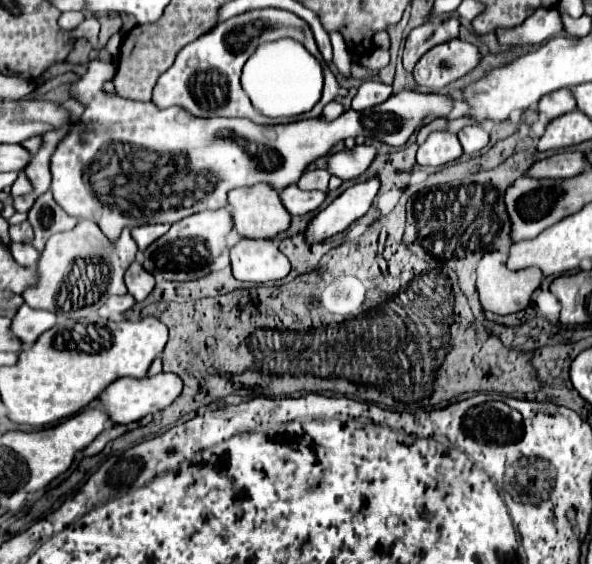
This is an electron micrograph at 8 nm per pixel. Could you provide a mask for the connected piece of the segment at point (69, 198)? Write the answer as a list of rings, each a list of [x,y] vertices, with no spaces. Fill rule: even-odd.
[[[92,59],[88,63],[88,69],[86,73],[72,85],[72,95],[78,97],[84,105],[86,105],[86,111],[82,115],[86,127],[84,129],[72,129],[70,135],[66,135],[66,139],[62,139],[52,155],[52,163],[50,163],[50,169],[52,169],[52,195],[56,199],[56,203],[68,213],[68,215],[74,215],[74,217],[80,217],[80,219],[92,219],[100,229],[102,233],[116,241],[120,237],[120,231],[124,227],[136,227],[136,225],[148,225],[148,223],[176,223],[180,221],[182,217],[188,217],[192,213],[198,213],[198,211],[204,211],[204,209],[220,209],[226,205],[226,199],[228,199],[228,191],[230,189],[236,189],[236,187],[252,187],[256,183],[270,183],[274,189],[284,189],[292,183],[296,183],[300,179],[300,175],[304,173],[304,169],[318,157],[324,157],[336,143],[340,141],[346,141],[348,137],[356,139],[358,135],[366,137],[366,139],[378,139],[378,141],[384,141],[388,145],[394,145],[394,147],[400,147],[408,141],[408,137],[424,125],[424,119],[428,115],[448,115],[452,111],[452,97],[450,95],[442,95],[442,93],[422,93],[422,91],[400,91],[396,95],[392,95],[390,99],[386,99],[384,103],[376,105],[376,107],[370,107],[370,109],[364,109],[364,111],[354,111],[354,109],[348,109],[344,111],[340,117],[328,121],[324,115],[320,115],[320,119],[302,119],[302,121],[292,121],[292,123],[280,123],[280,125],[256,125],[252,123],[250,119],[224,119],[224,117],[216,117],[216,119],[202,119],[202,117],[194,117],[190,115],[188,111],[184,111],[182,107],[168,107],[168,109],[158,109],[152,101],[132,101],[132,99],[124,99],[124,97],[108,97],[102,93],[102,83],[107,80],[112,80],[115,72],[115,66],[113,61],[103,62],[100,59]],[[144,157],[152,157],[156,159],[154,163],[156,165],[144,165],[142,159]]]

